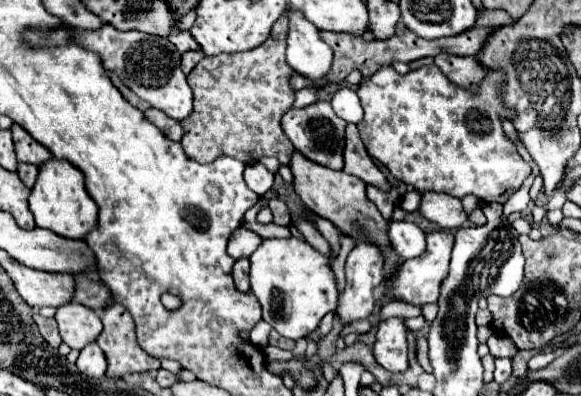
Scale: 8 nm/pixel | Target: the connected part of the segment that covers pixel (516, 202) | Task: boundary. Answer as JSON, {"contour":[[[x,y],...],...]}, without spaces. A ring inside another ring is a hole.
{"contour":[[[535,163],[531,165],[531,170],[531,175],[526,179],[522,187],[515,191],[503,205],[503,215],[505,217],[508,217],[513,212],[524,210],[524,207],[529,204],[531,200],[529,190],[534,178],[539,175],[539,168]]]}

